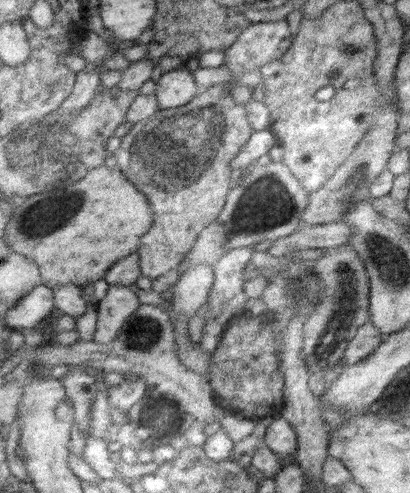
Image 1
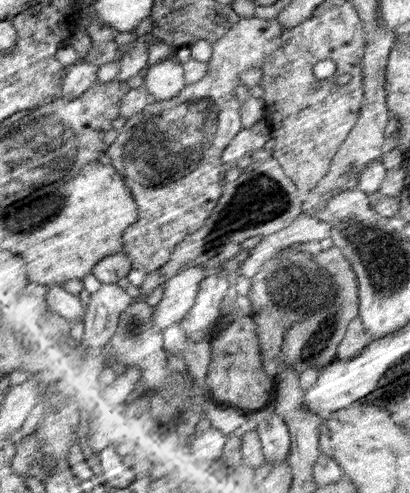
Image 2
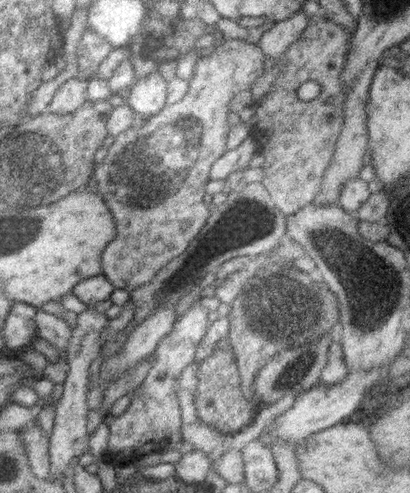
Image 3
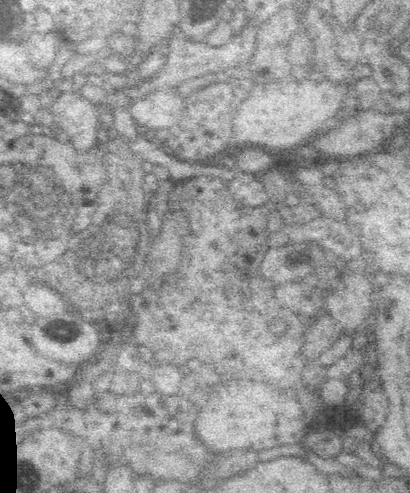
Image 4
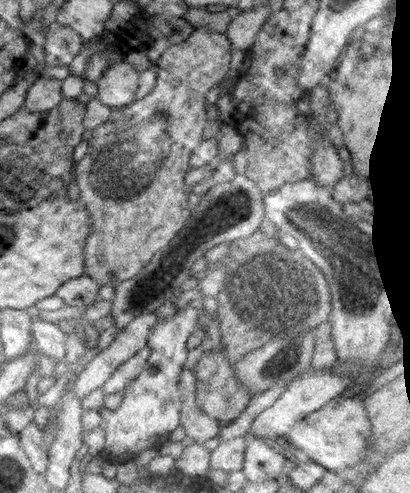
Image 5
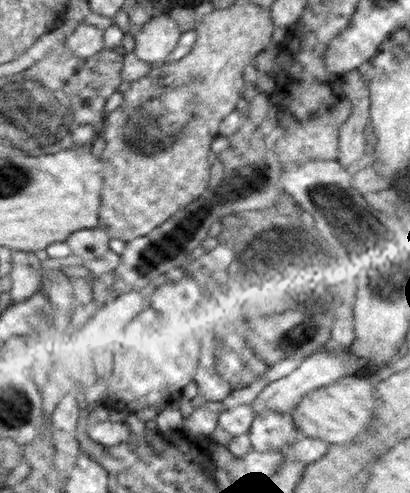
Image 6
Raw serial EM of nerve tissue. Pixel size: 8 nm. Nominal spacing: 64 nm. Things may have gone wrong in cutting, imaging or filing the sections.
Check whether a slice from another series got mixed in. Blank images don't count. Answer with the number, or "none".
4

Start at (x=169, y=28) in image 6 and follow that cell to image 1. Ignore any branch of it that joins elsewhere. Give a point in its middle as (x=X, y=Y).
(x=176, y=88)

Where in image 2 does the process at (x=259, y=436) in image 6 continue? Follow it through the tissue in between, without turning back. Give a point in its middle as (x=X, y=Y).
(x=274, y=432)

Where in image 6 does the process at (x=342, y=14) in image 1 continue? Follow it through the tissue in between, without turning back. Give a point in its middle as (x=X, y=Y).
(x=306, y=92)

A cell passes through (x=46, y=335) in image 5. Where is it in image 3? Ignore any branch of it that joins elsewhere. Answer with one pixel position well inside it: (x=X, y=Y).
(x=49, y=328)

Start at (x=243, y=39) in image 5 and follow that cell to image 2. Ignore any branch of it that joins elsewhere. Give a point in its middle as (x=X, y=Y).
(x=302, y=8)

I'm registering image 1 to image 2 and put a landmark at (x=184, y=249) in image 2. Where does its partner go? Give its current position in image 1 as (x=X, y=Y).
(x=192, y=255)

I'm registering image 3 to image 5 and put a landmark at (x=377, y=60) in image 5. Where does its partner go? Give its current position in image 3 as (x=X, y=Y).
(x=407, y=86)

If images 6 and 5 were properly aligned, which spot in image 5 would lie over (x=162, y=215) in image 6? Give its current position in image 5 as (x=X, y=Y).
(x=146, y=255)

